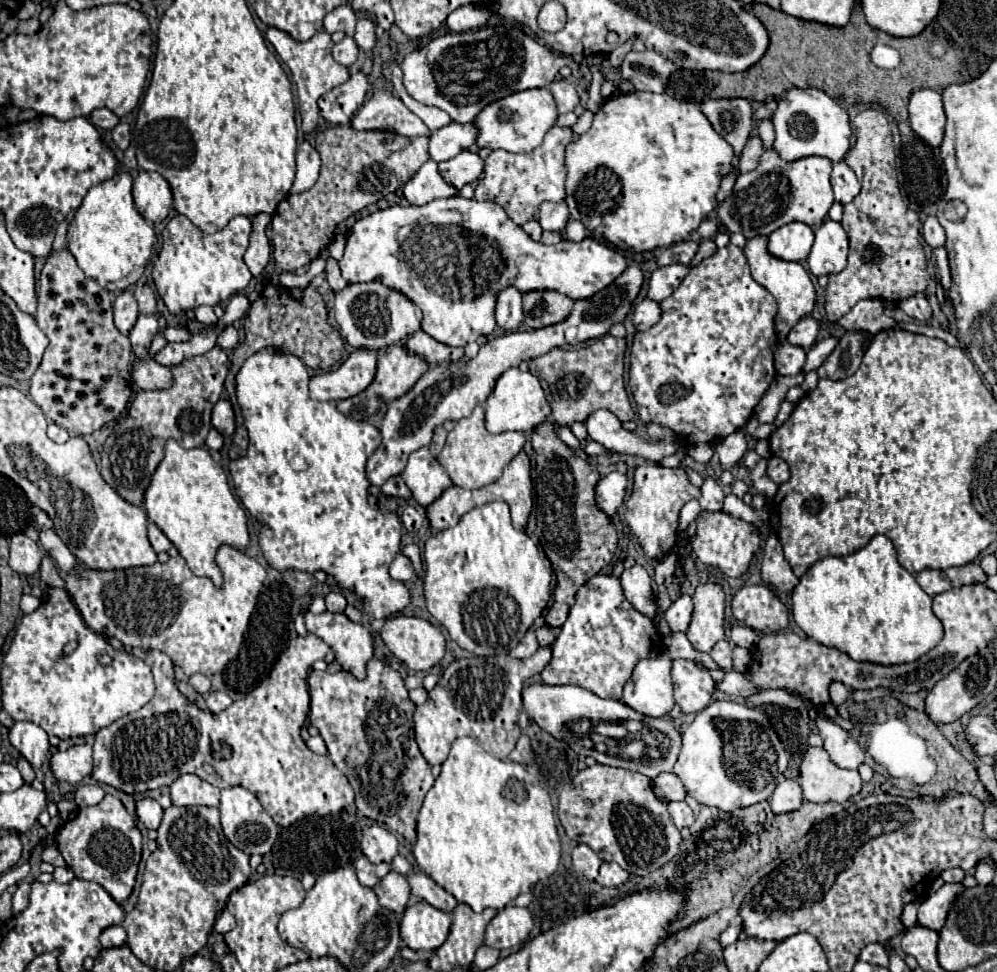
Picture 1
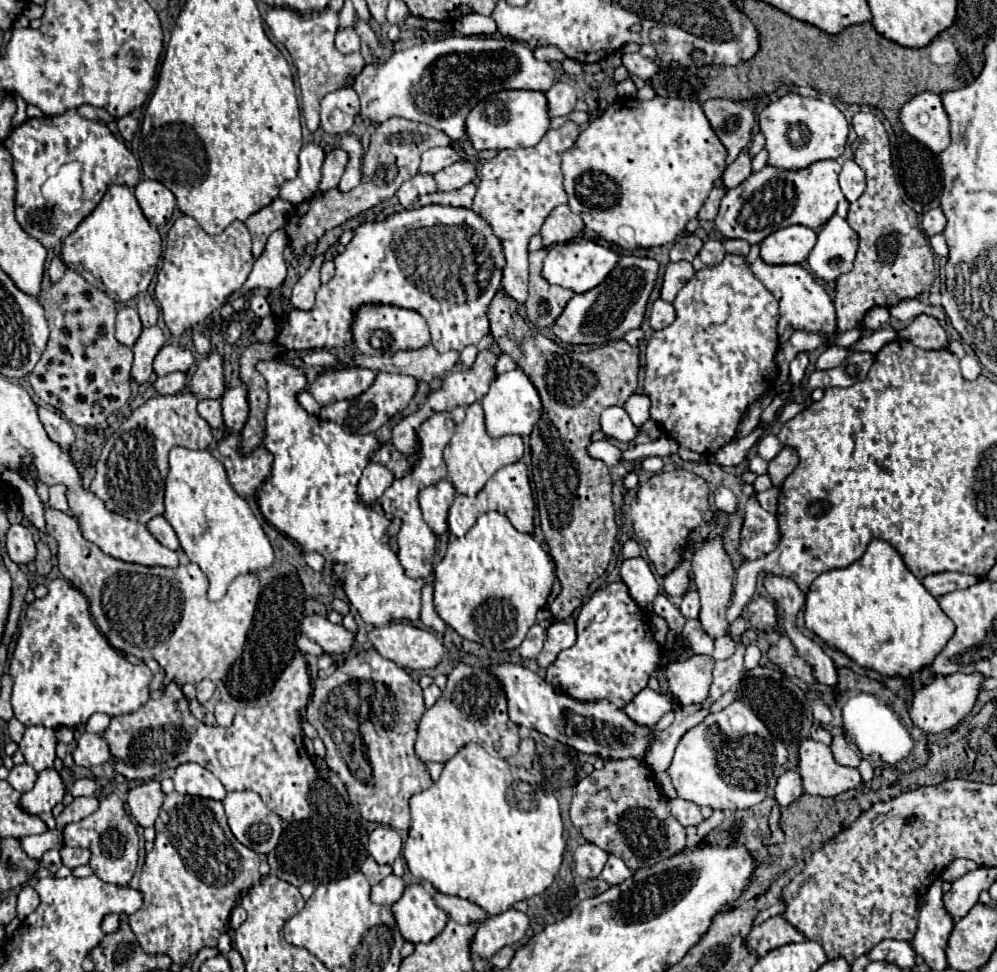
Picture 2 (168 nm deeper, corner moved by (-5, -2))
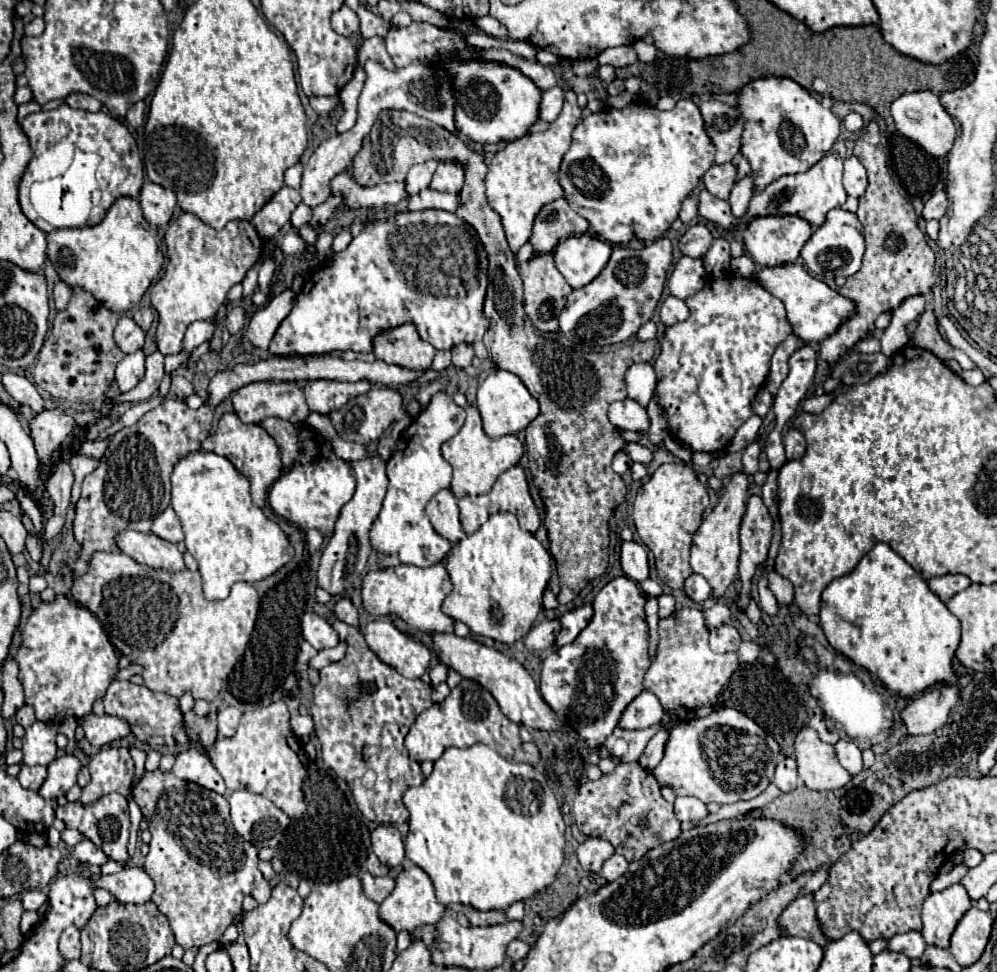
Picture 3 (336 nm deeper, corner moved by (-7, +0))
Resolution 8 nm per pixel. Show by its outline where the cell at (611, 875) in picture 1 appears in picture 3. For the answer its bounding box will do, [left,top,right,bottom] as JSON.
[600,854,628,882]

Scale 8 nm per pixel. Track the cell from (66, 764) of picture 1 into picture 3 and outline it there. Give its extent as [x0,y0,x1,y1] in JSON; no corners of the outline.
[82,714,130,748]

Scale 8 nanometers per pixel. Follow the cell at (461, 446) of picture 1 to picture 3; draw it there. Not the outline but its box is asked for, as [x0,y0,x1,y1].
[442,406,524,498]

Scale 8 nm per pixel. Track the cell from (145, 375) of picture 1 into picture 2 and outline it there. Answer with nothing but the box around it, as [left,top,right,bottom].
[154,372,186,394]

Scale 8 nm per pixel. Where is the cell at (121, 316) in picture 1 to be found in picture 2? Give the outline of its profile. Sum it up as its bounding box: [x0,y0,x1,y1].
[116,306,142,348]

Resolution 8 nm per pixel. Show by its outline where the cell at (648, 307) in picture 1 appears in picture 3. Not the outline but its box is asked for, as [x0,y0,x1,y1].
[660,296,688,326]

